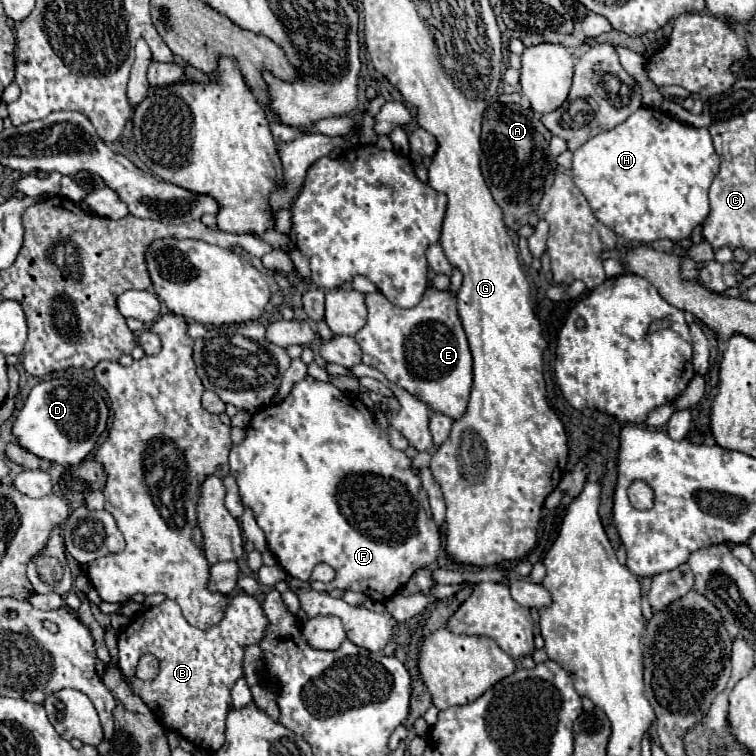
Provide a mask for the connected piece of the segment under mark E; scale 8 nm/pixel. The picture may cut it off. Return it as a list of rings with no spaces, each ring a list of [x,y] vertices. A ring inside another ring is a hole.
[[[429,284],[415,308],[399,308],[381,292],[367,294],[365,302],[369,318],[365,328],[355,334],[355,340],[363,350],[363,364],[383,372],[389,382],[423,400],[431,410],[453,420],[461,418],[467,410],[473,384],[473,362],[457,314],[457,298],[449,290],[441,292]]]

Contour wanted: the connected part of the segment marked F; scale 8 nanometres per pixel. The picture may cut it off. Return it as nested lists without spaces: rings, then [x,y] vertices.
[[[307,376],[301,382],[293,384],[291,394],[285,400],[281,400],[277,404],[271,404],[271,406],[259,410],[257,414],[253,414],[251,424],[247,426],[245,440],[241,444],[235,444],[231,448],[231,454],[229,454],[229,468],[231,468],[231,476],[235,478],[235,482],[239,486],[239,496],[243,500],[243,504],[253,510],[255,520],[257,520],[259,528],[263,530],[265,538],[267,538],[271,554],[277,558],[281,568],[287,570],[289,576],[299,578],[299,580],[309,580],[313,568],[317,564],[325,562],[325,564],[333,566],[335,572],[337,572],[337,576],[329,584],[327,592],[331,592],[335,588],[355,590],[355,592],[363,592],[363,594],[367,592],[367,596],[373,598],[373,600],[379,598],[379,594],[383,594],[383,602],[389,600],[391,596],[395,596],[395,592],[401,586],[407,584],[407,580],[411,578],[411,574],[415,570],[435,562],[437,554],[441,550],[441,536],[439,536],[439,528],[433,522],[427,494],[423,492],[421,480],[419,480],[417,472],[411,470],[409,462],[411,460],[405,456],[405,452],[391,448],[391,444],[387,440],[387,434],[379,428],[373,414],[365,408],[365,404],[357,396],[345,394],[339,388],[335,388],[331,382],[319,382],[319,380],[311,378],[311,376]]]

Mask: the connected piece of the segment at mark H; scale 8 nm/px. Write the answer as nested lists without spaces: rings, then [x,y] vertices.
[[[641,106],[613,130],[589,138],[573,152],[571,172],[577,188],[587,198],[595,218],[631,242],[653,244],[655,240],[683,240],[709,214],[709,186],[717,176],[721,160],[713,148],[707,128],[695,128],[673,116]]]

